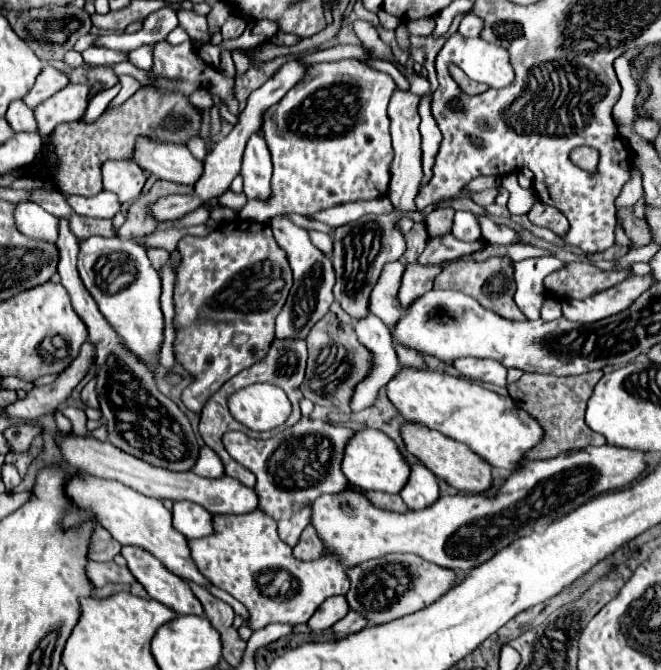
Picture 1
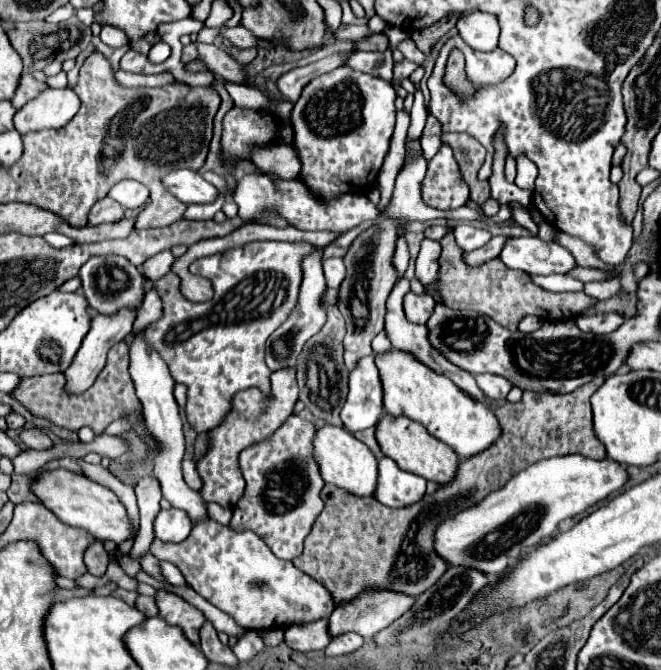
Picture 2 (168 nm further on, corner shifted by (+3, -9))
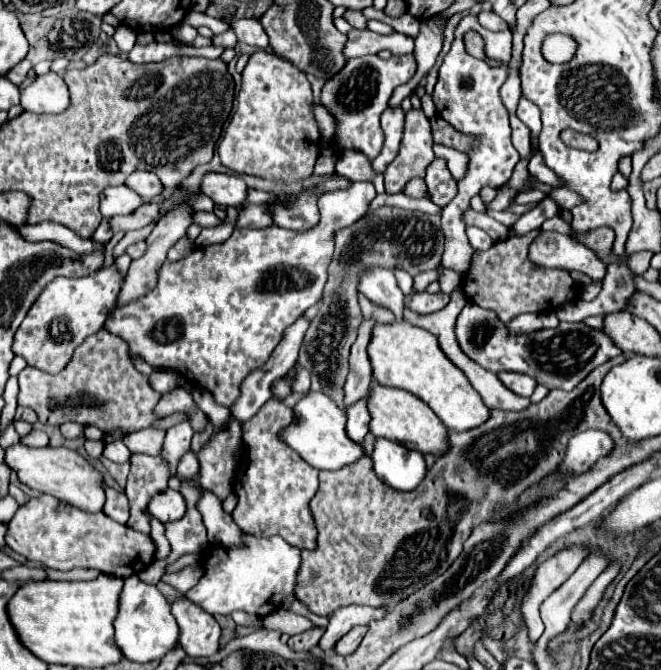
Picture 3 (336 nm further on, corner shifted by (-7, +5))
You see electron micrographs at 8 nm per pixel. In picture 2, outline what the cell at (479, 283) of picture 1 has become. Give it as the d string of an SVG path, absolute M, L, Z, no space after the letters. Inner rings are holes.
M451 232L447 236L443 236L441 246L443 246L443 252L439 258L439 266L441 266L439 294L449 308L475 310L479 314L493 318L497 324L501 324L509 330L517 330L519 322L525 316L537 316L537 318L541 318L543 321L549 320L549 322L569 320L569 318L575 318L577 314L581 314L583 310L591 308L593 304L597 304L597 300L593 300L585 292L553 294L549 290L539 288L537 284L531 282L529 276L525 276L525 272L507 268L501 262L501 258L487 260L481 266L469 266L463 262L463 252L461 252L461 248L457 248Z

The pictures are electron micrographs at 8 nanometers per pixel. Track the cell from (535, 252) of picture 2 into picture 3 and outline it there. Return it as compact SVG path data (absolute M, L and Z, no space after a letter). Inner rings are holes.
M541 230L535 242L531 242L529 246L529 258L531 262L543 268L563 268L563 270L585 272L593 280L601 280L607 270L607 266L595 256L591 248L559 232Z

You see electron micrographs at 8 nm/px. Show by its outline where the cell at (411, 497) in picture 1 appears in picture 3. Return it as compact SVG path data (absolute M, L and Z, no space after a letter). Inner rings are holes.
M377 438L371 454L373 470L381 482L395 490L415 490L427 476L427 464L421 452L409 450L387 438Z

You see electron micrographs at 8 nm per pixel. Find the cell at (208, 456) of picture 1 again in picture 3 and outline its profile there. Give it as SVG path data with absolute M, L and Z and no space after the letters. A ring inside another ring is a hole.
M187 452L177 468L177 478L191 478L199 472L199 460L195 456L195 452Z

